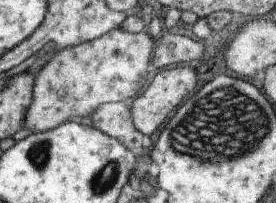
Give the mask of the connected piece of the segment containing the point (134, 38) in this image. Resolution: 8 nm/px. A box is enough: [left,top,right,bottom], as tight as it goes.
[23,27,154,133]

